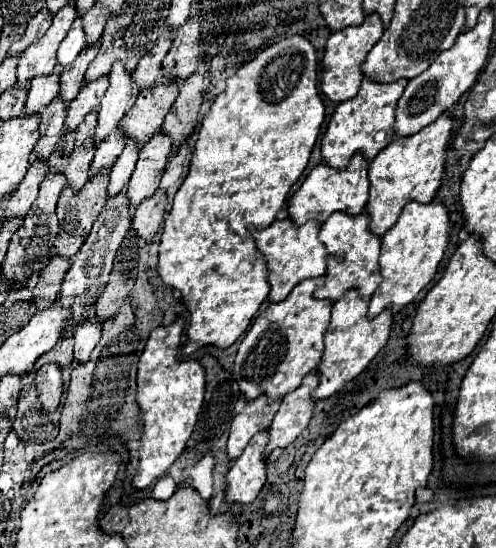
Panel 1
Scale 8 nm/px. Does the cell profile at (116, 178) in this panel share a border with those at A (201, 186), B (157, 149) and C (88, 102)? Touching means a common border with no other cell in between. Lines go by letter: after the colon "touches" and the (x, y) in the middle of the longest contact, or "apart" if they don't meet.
A: apart
B: touches (133, 168)
C: apart

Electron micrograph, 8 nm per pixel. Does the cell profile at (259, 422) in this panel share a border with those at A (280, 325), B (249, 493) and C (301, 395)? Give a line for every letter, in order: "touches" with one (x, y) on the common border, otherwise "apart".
A: touches (265, 395)
B: touches (249, 442)
C: touches (275, 413)

